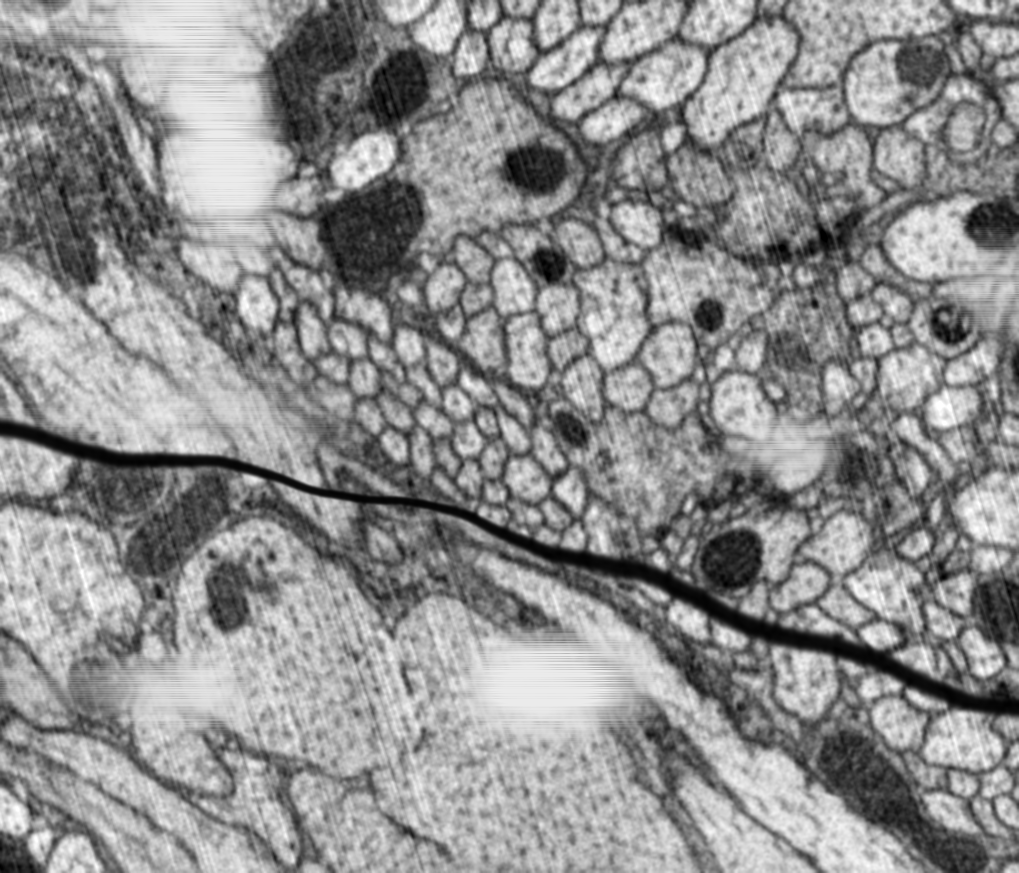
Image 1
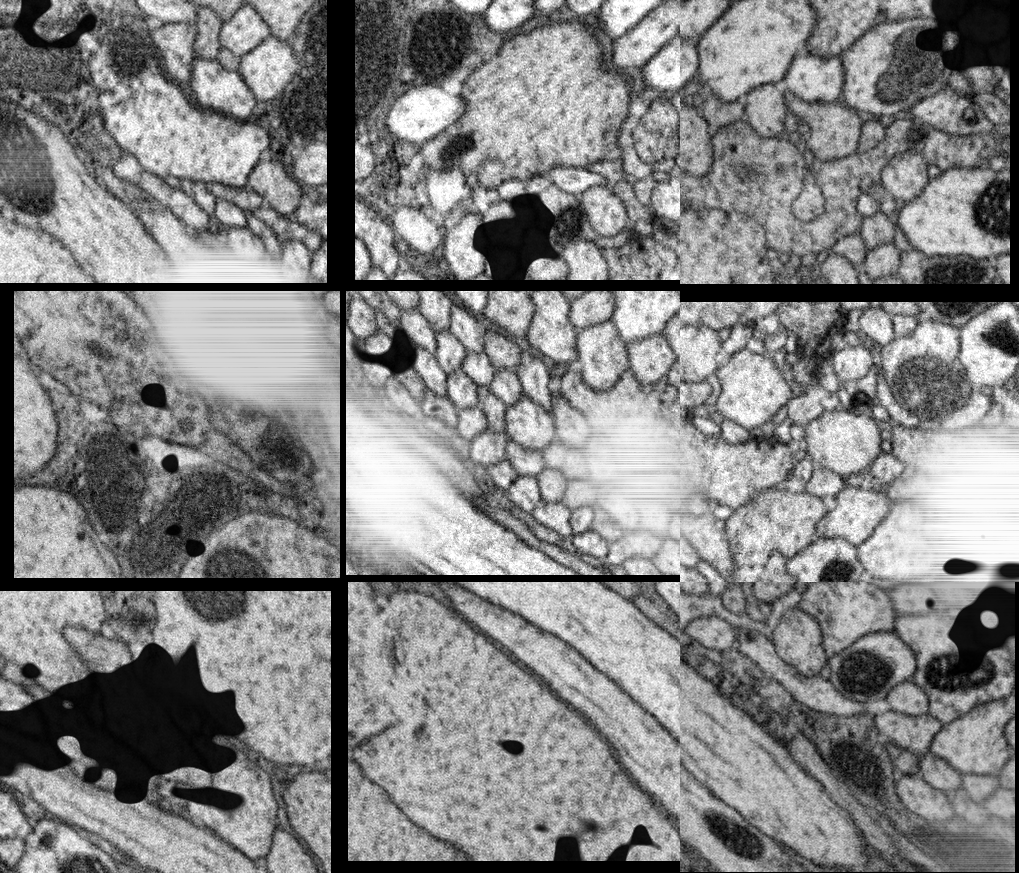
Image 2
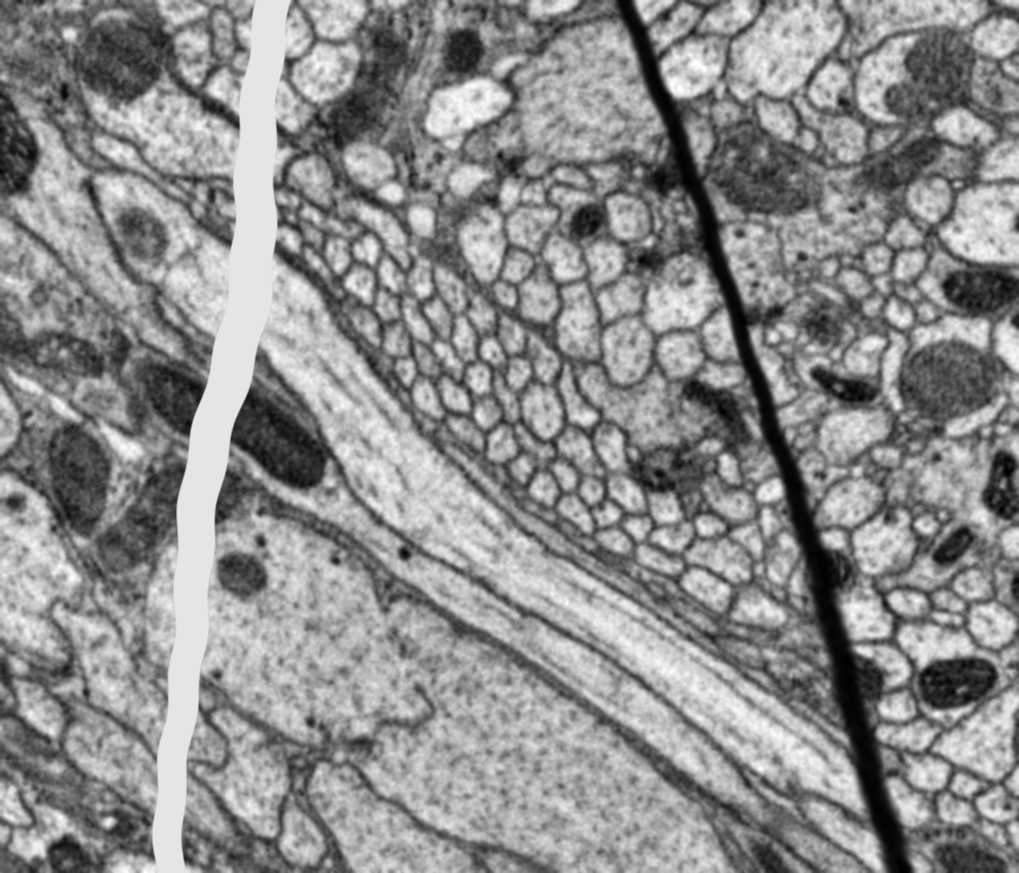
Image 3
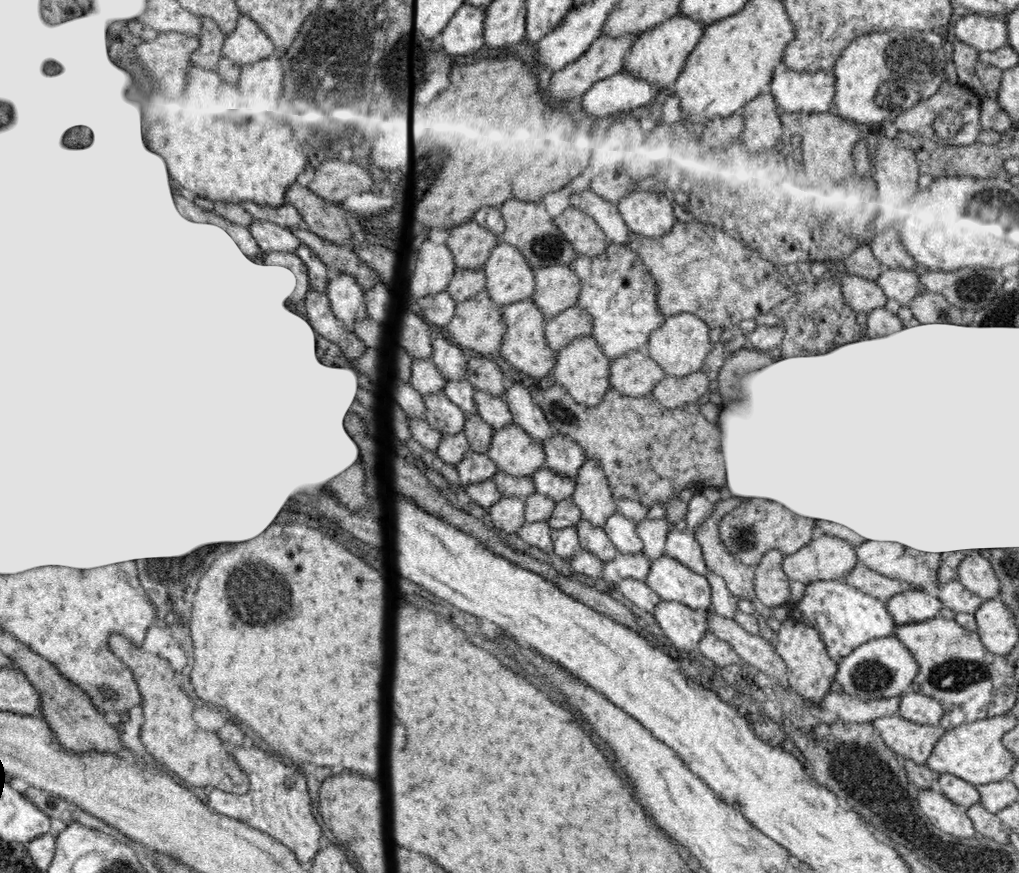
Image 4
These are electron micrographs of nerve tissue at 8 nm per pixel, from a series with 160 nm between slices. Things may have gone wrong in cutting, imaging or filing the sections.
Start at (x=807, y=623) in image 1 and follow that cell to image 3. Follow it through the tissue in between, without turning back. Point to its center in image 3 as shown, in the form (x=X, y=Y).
(x=861, y=615)

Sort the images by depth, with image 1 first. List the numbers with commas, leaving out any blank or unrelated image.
1, 4, 2, 3

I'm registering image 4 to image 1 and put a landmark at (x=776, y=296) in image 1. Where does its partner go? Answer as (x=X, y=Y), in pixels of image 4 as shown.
(x=781, y=290)

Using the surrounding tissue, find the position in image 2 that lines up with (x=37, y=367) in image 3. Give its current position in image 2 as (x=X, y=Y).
(x=62, y=366)

